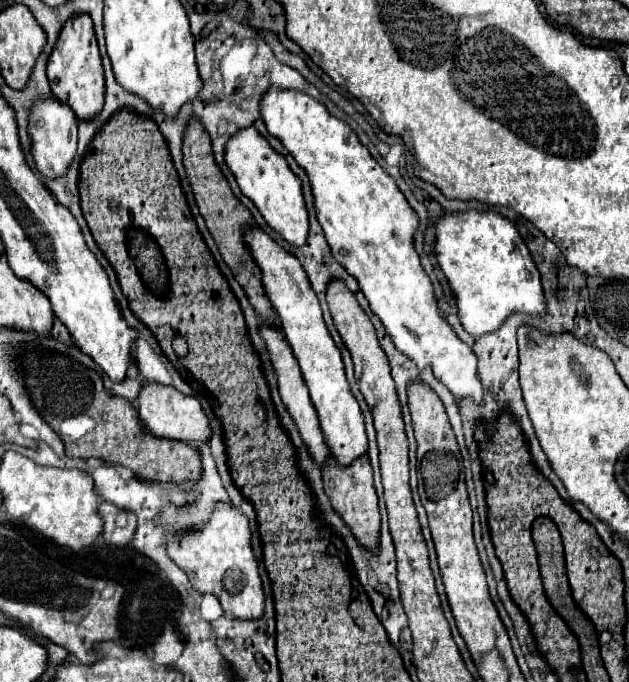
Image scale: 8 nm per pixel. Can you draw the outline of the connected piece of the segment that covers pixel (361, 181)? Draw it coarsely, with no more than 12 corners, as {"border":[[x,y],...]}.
{"border":[[269,89],[269,133],[397,351],[481,405],[419,215],[347,123]]}

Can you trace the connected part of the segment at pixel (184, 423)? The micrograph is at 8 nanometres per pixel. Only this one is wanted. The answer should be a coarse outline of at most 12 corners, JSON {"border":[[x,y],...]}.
{"border":[[143,383],[137,413],[155,437],[209,439],[201,403]]}

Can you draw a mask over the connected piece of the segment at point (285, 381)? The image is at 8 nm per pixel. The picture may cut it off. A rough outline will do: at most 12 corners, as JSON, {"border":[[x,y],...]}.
{"border":[[261,323],[279,393],[313,459],[327,459],[317,411],[283,333]]}

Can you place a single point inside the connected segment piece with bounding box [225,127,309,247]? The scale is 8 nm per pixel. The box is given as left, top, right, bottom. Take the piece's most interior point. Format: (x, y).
(263, 175)

